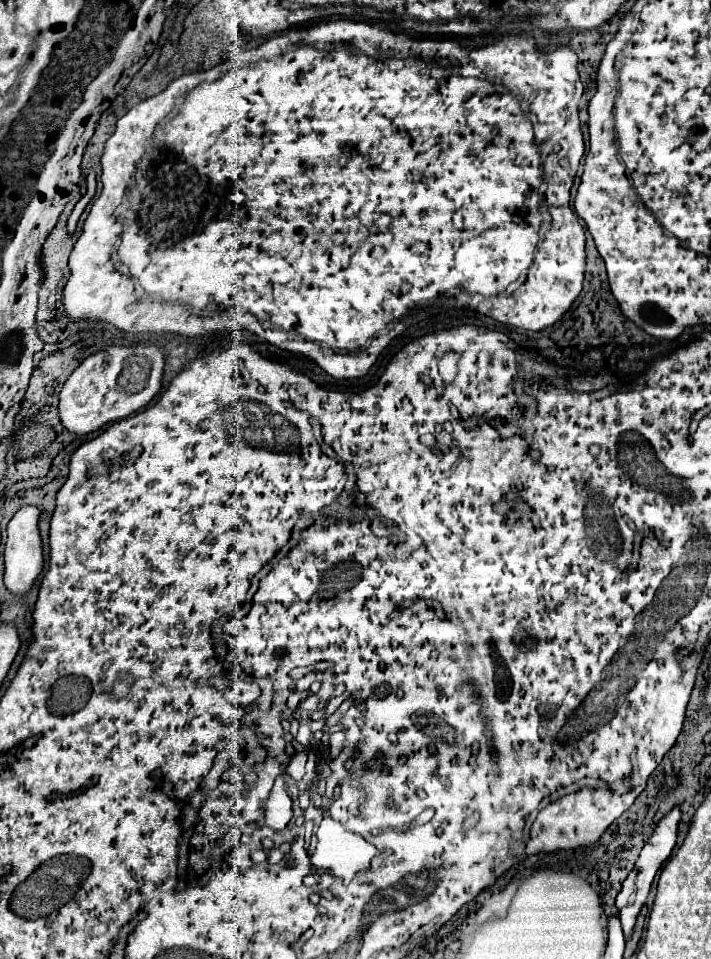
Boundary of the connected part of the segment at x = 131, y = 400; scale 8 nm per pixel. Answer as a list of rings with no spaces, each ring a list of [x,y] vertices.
[[[111,346],[81,362],[81,366],[67,378],[59,394],[61,424],[77,434],[87,436],[111,422],[125,420],[129,414],[143,410],[163,382],[163,352],[155,346]]]

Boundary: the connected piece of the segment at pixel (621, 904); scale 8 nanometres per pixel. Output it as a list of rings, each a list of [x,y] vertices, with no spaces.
[[[675,806],[665,818],[661,818],[661,820],[657,822],[657,826],[655,826],[651,838],[647,840],[647,844],[643,846],[643,850],[641,850],[637,862],[635,862],[635,868],[631,870],[631,874],[627,876],[627,880],[623,882],[623,890],[619,892],[615,906],[617,906],[619,918],[621,918],[625,936],[629,936],[629,934],[633,932],[635,918],[637,918],[641,906],[643,906],[645,900],[647,900],[647,894],[649,894],[649,888],[651,888],[651,882],[653,882],[657,870],[659,870],[661,864],[671,856],[671,850],[673,850],[673,846],[675,846],[675,842],[677,842],[677,826],[679,826],[679,820],[681,820],[681,810]]]

